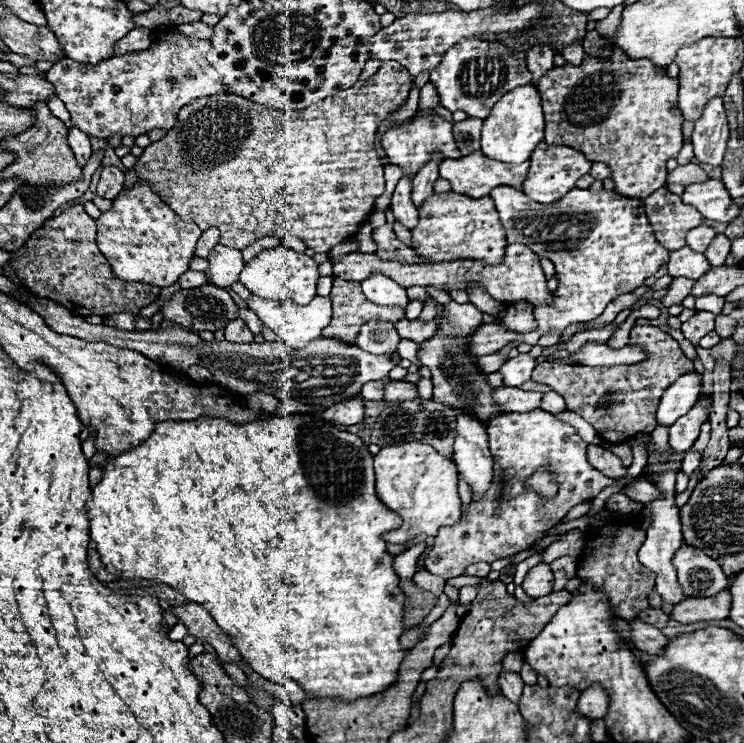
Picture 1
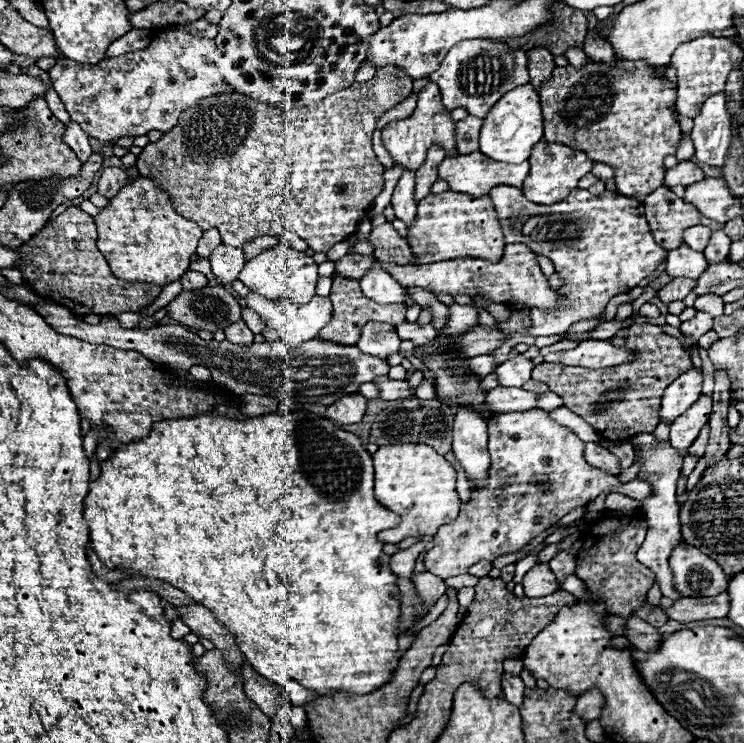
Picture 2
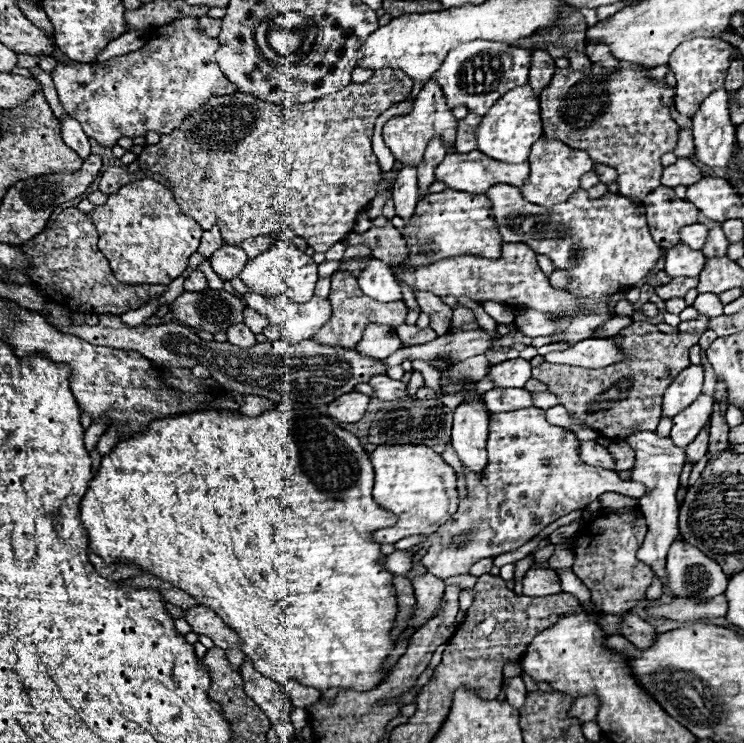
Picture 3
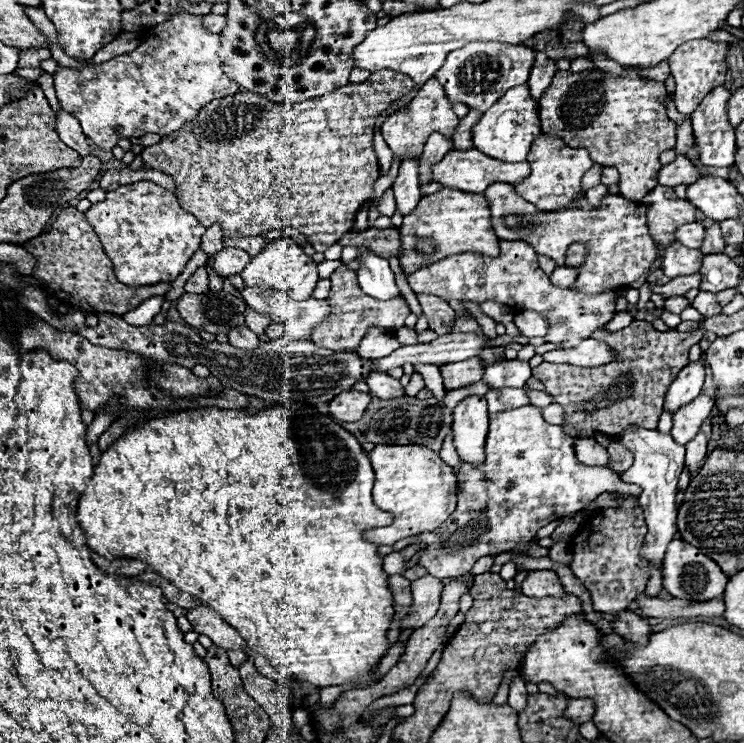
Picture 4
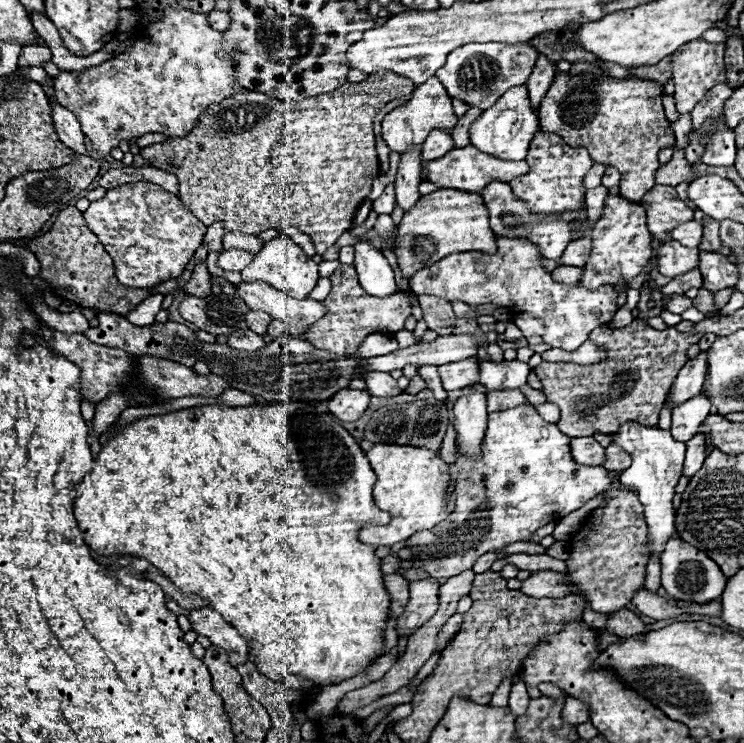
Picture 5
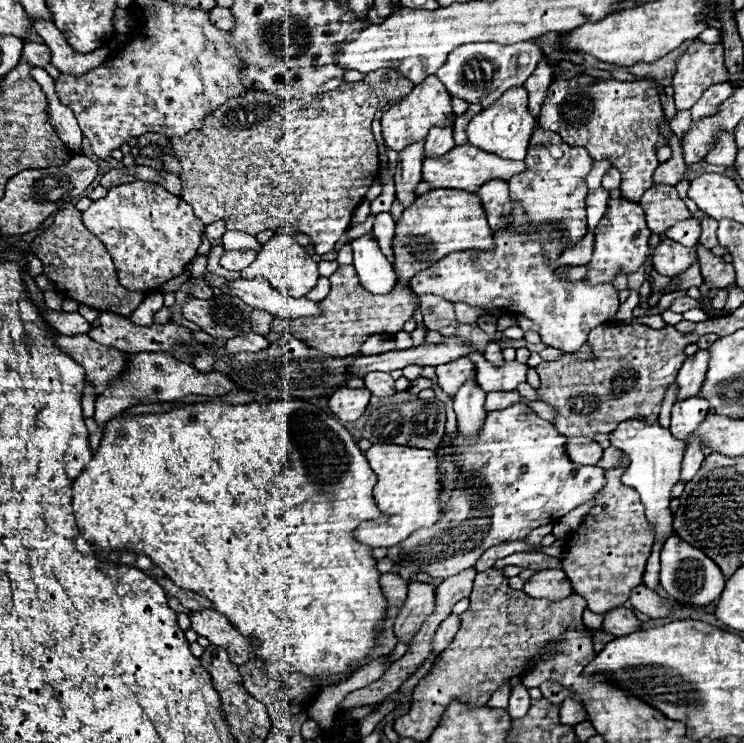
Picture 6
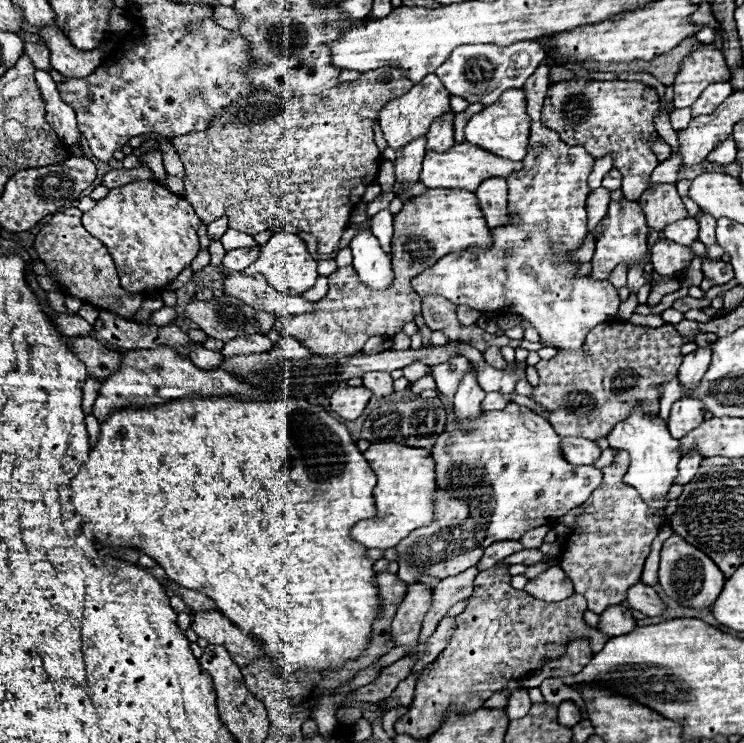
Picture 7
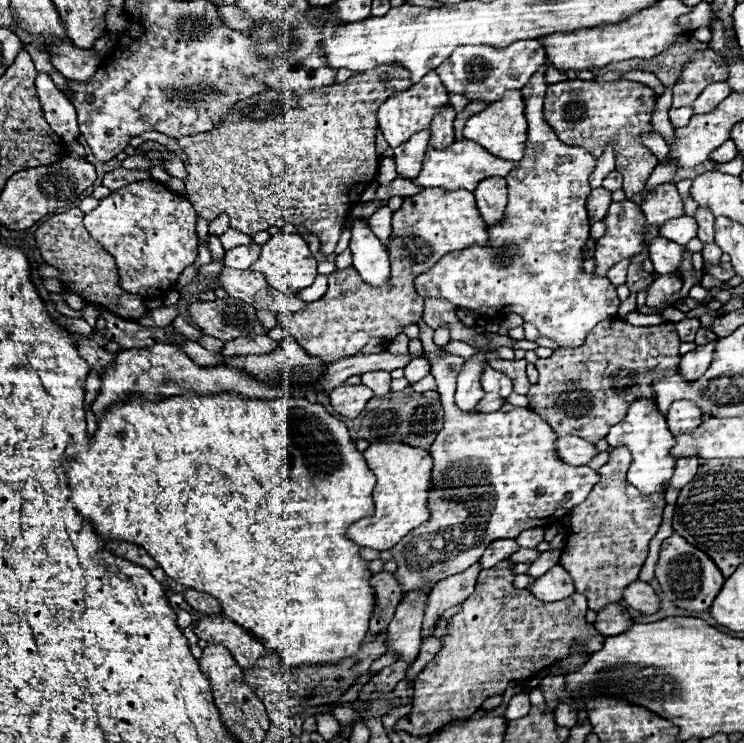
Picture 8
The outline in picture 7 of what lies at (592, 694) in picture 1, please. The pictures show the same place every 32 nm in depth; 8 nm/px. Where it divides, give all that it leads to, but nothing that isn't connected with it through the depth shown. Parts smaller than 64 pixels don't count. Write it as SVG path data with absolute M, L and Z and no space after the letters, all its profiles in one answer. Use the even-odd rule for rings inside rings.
M562 702L558 706L558 720L560 724L568 724L574 726L580 722L580 708L574 702Z

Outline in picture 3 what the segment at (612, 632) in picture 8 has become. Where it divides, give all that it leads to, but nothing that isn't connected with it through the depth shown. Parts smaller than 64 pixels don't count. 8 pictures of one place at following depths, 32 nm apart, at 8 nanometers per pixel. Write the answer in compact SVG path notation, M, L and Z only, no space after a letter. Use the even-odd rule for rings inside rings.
M628 612L622 616L622 622L618 624L618 630L624 638L628 638L636 648L648 648L656 636L656 630L642 620L640 616Z

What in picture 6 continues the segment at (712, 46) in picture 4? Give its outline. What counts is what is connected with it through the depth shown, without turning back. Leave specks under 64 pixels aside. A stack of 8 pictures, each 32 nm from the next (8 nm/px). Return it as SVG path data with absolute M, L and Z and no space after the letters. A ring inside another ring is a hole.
M694 42L678 60L672 82L674 102L678 110L692 108L692 104L696 104L708 86L728 80L722 50L722 44Z

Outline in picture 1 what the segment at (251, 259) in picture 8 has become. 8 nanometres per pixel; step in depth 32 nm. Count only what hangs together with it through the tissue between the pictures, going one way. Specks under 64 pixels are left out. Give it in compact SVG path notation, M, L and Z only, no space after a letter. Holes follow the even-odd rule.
M218 246L208 256L210 272L208 282L218 288L228 288L238 280L238 274L244 268L242 250L230 248L230 246Z

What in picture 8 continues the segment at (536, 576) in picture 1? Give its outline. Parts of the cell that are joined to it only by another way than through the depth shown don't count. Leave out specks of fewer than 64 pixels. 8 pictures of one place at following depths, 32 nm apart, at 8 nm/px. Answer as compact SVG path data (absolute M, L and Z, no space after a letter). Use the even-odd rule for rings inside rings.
M554 566L552 570L548 570L534 584L530 584L528 590L536 598L540 598L544 602L564 600L564 598L568 598L568 596L572 596L576 592L574 580L570 578L570 574L562 566Z

